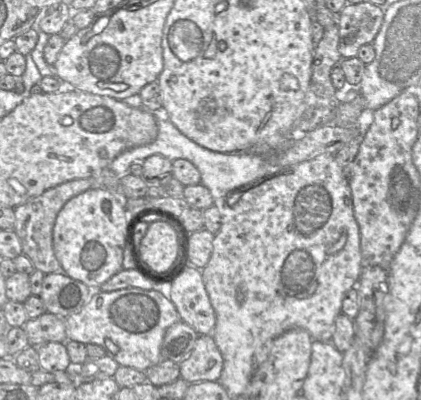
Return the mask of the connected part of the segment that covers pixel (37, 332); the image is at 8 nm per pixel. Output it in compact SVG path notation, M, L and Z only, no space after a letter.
M45 312L35 319L28 320L22 326L29 346L38 347L47 342L66 343L66 317Z

